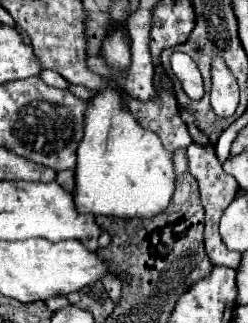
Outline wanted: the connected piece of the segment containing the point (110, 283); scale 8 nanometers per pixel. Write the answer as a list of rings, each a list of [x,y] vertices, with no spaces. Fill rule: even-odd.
[[[108,276],[108,278],[104,278],[104,280],[102,280],[102,284],[104,284],[104,288],[106,288],[106,292],[108,292],[110,300],[112,300],[114,304],[118,304],[118,298],[120,298],[120,290],[122,290],[122,286],[118,284],[118,280]]]

